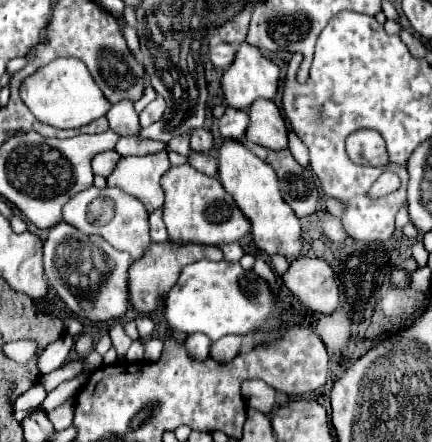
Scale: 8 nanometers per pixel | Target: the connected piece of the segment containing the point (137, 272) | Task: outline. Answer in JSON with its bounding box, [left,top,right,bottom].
[127,242,223,314]

